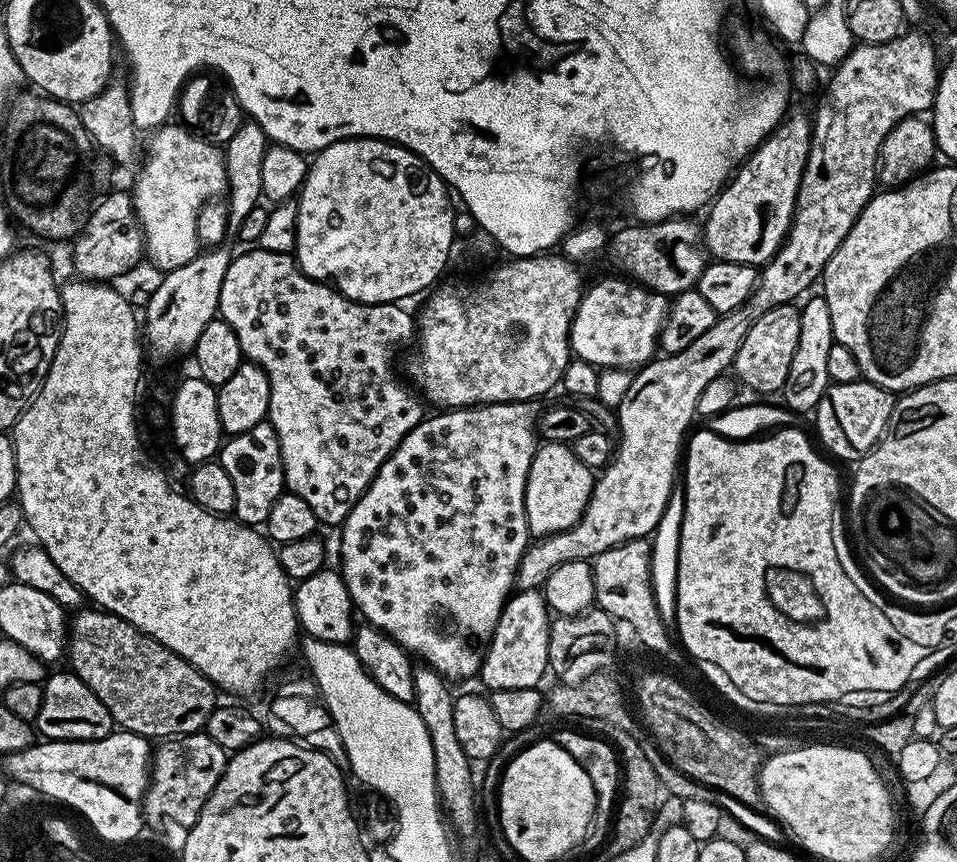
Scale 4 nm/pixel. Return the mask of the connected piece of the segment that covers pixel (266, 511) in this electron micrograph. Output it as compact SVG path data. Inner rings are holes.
M265 422L237 436L227 437L221 443L218 463L222 470L226 470L234 486L232 512L235 519L249 526L267 525L271 507L286 491L282 450L278 446L278 434L274 434L274 426Z

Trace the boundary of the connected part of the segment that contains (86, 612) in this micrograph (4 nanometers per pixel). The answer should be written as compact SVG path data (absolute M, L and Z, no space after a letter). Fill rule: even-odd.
M85 606L75 613L76 617L71 617L68 625L68 639L66 641L66 660L69 660L70 671L78 677L82 682L86 682L86 686L90 686L92 693L98 698L98 702L102 702L102 706L106 706L106 710L110 710L113 725L117 729L133 732L139 736L146 736L156 742L163 742L174 736L189 736L195 732L205 731L207 719L210 718L212 711L217 708L218 689L215 684L202 675L202 673L194 666L190 666L190 662L183 660L178 654L174 654L169 648L164 648L152 636L147 636L142 630L138 630L130 622L126 622L122 618L118 618L113 612L105 612L95 606Z

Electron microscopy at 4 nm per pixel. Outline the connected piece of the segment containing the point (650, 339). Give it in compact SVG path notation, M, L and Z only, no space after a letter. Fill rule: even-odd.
M628 278L600 280L580 298L572 319L570 348L579 359L596 365L597 369L639 369L658 352L660 327L668 317L669 297L649 290Z

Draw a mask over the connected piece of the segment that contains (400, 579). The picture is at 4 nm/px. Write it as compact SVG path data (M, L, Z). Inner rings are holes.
M515 400L509 404L477 404L475 408L450 408L437 411L436 416L429 415L420 421L406 438L382 462L378 474L370 482L370 486L358 498L356 505L343 522L340 536L339 571L344 577L348 593L355 611L365 616L367 623L380 632L384 632L391 640L400 643L400 647L413 657L421 656L423 663L449 681L464 680L467 676L475 677L484 661L484 649L496 633L500 614L510 599L516 583L516 571L520 559L524 557L524 549L530 543L526 506L524 505L524 487L530 474L532 459L538 447L538 432L534 425L538 420L538 408L532 402ZM436 612L448 612L448 620L452 620L452 628L444 628L440 624L440 616Z

